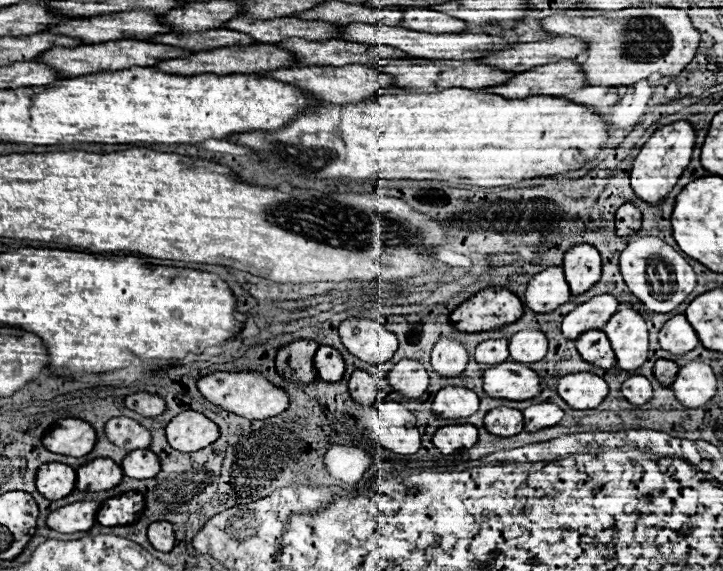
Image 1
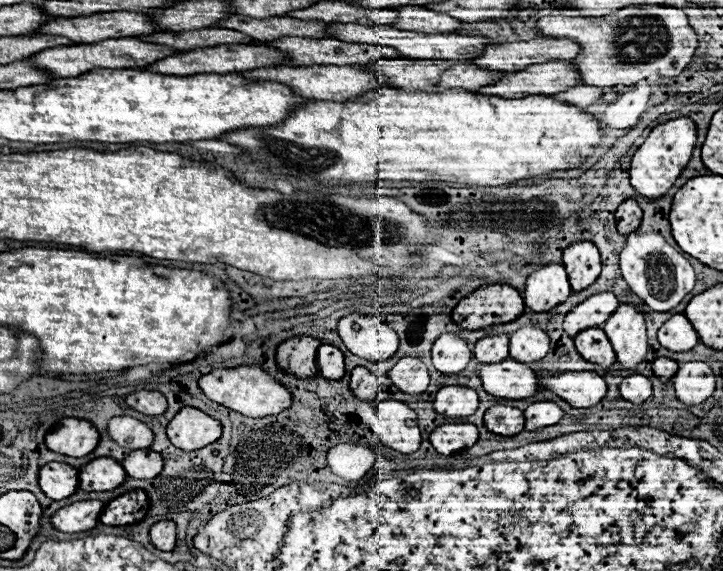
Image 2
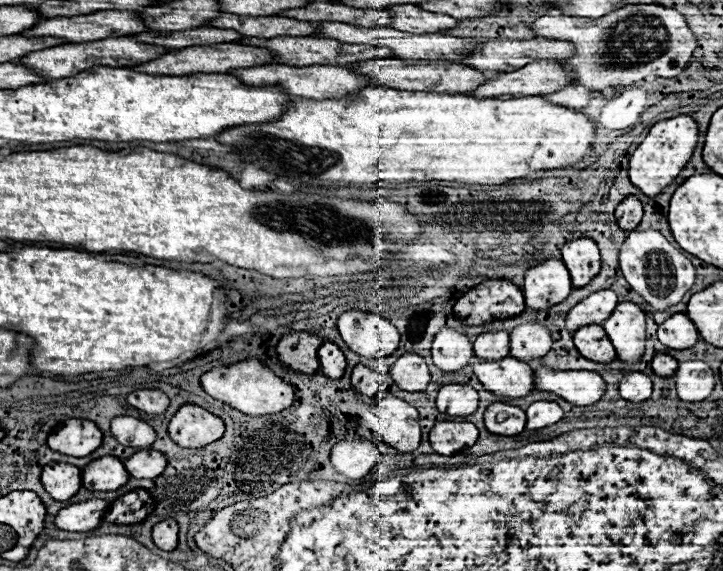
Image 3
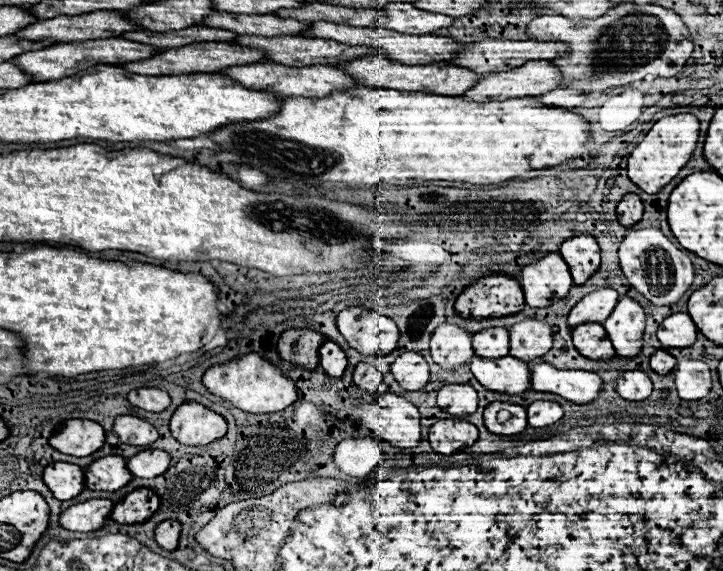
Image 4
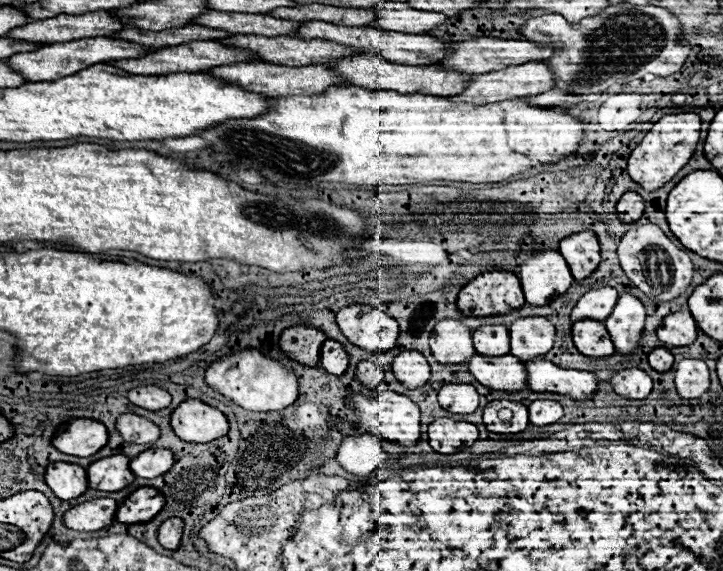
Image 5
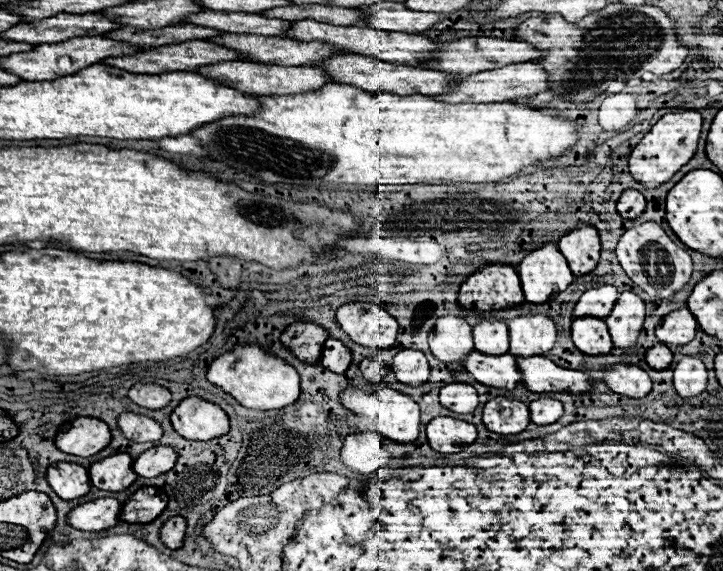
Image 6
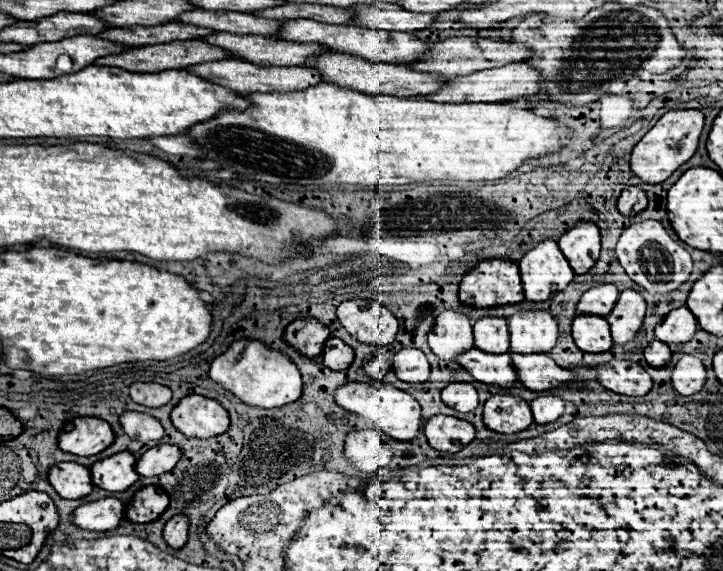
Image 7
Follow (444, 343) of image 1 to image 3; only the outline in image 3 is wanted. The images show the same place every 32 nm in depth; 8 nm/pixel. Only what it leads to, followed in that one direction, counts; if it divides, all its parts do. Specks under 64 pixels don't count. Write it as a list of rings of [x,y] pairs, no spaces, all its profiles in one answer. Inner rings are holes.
[[[444,326],[432,340],[432,360],[444,372],[456,372],[456,368],[464,368],[472,356],[474,356],[474,352],[472,352],[472,344],[470,344],[468,336],[464,336],[462,332],[458,332],[454,328]]]

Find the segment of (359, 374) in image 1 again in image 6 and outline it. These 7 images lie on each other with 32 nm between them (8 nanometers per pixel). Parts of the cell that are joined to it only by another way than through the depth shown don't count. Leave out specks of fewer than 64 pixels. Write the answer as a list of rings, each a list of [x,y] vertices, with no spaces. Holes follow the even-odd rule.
[[[366,358],[364,362],[360,362],[360,370],[362,370],[364,378],[366,378],[370,384],[378,384],[378,382],[382,382],[382,378],[386,376],[388,366],[386,366],[384,362],[380,362],[380,360],[370,360],[370,358]]]

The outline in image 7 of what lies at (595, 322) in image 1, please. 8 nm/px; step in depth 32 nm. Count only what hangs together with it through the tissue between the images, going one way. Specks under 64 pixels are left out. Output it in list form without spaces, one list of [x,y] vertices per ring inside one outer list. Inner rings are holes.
[[[600,284],[584,292],[578,304],[578,312],[596,312],[598,316],[606,316],[612,312],[612,304],[618,300],[618,288],[614,284]]]

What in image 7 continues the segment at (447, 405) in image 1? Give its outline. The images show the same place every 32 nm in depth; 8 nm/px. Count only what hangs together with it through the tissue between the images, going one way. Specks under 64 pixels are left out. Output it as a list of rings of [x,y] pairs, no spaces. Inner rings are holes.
[[[448,384],[442,390],[442,400],[458,412],[472,412],[478,406],[478,392],[472,384]]]

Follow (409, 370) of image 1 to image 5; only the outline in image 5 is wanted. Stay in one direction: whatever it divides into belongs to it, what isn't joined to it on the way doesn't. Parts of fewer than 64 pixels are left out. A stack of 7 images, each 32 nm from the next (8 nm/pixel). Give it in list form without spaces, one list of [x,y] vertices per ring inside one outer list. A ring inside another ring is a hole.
[[[416,350],[400,352],[392,362],[392,372],[406,388],[420,388],[430,380],[430,366],[426,358]]]

